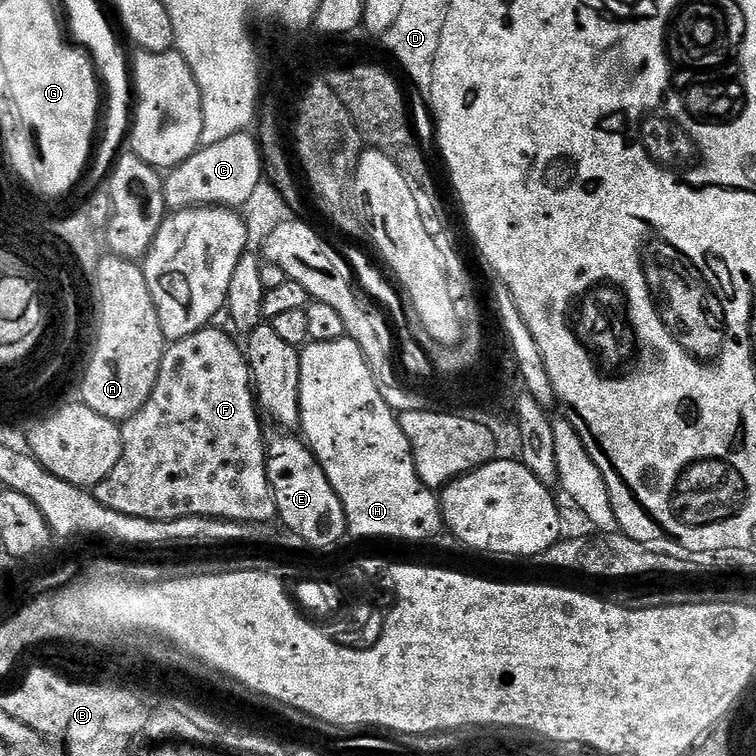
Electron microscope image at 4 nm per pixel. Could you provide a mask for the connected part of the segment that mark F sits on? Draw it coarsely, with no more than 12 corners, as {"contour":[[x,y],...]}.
{"contour":[[164,349],[94,488],[147,520],[277,519],[245,349]]}

